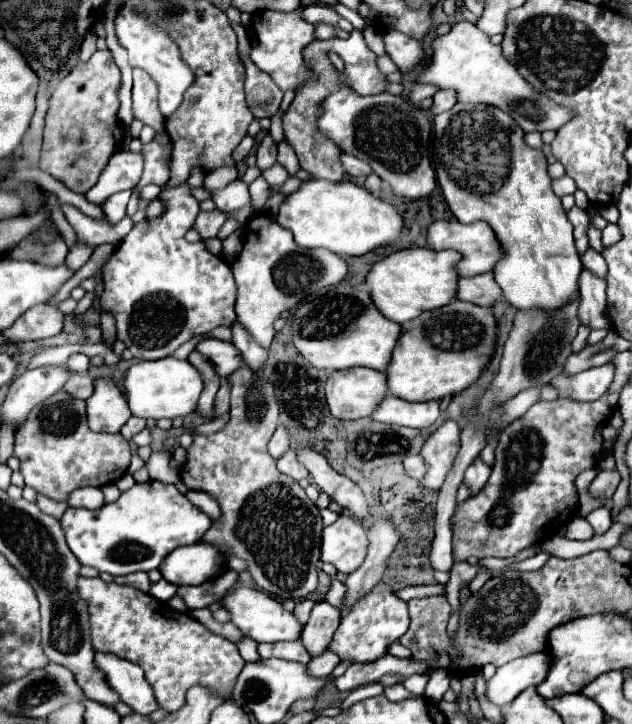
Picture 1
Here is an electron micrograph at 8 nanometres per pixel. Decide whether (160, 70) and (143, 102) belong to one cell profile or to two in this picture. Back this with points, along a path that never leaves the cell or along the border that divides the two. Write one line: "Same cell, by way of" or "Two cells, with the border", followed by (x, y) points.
Two cells, with the border (133, 68), (140, 68), (146, 70), (147, 74), (150, 74), (154, 78), (154, 81), (158, 84), (159, 110), (165, 118)

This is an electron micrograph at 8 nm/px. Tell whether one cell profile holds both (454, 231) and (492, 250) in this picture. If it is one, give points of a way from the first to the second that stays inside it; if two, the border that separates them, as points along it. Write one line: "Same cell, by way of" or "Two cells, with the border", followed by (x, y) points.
Same cell, by way of (474, 235)

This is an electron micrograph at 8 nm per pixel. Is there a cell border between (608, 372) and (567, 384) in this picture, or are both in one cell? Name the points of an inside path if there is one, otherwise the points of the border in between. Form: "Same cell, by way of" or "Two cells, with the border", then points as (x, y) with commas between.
Same cell, by way of (587, 378)

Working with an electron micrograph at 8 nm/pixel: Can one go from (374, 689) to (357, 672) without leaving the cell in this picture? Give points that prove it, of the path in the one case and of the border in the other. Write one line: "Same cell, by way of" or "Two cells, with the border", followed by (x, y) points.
Two cells, with the border (348, 693), (355, 689), (358, 689), (359, 687), (364, 686), (365, 684), (368, 685), (378, 682)

